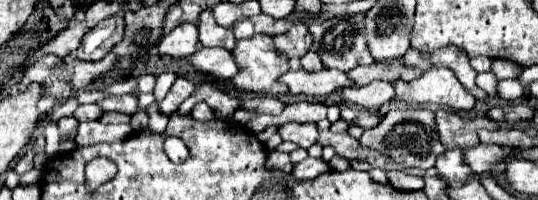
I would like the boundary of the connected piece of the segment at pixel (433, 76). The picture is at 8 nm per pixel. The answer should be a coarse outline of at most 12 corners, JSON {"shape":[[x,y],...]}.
{"shape":[[429,68],[411,82],[397,80],[407,104],[471,110],[475,98],[447,68]]}

